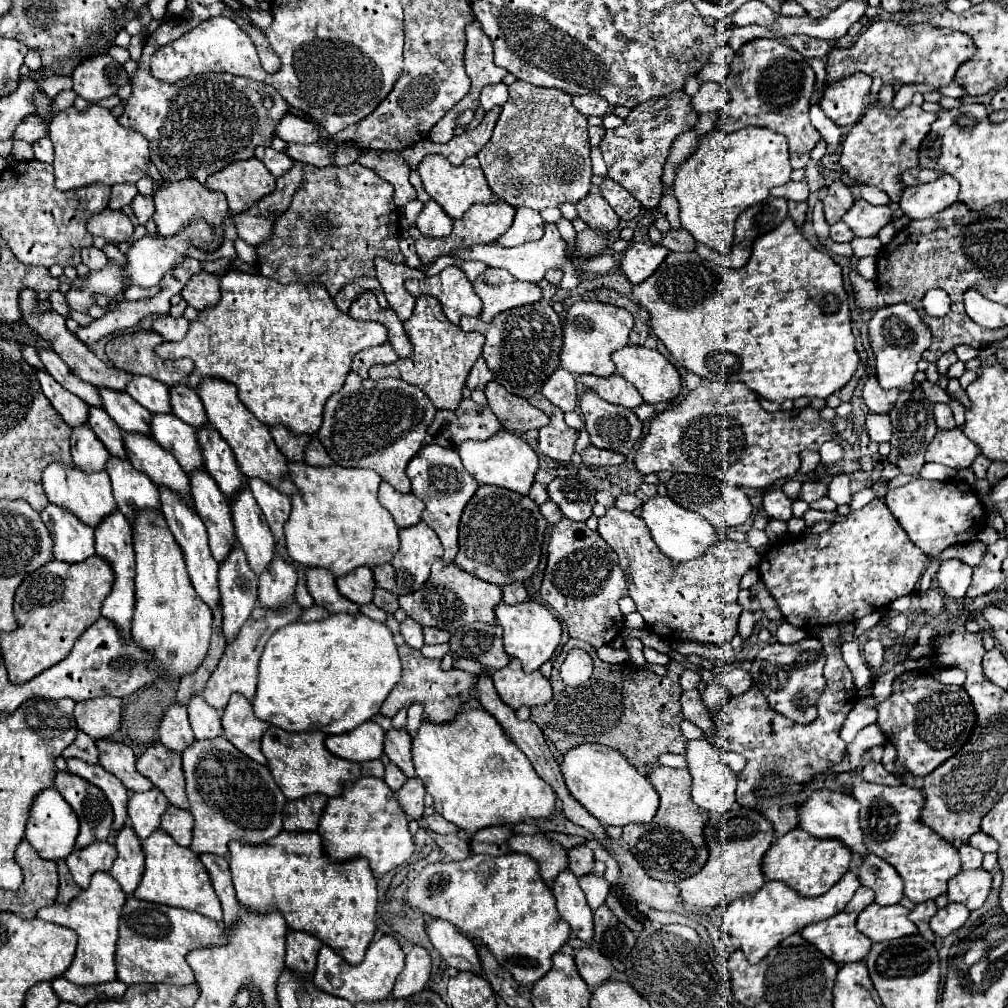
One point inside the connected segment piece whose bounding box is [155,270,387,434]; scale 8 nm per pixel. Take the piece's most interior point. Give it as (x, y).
(287, 347)

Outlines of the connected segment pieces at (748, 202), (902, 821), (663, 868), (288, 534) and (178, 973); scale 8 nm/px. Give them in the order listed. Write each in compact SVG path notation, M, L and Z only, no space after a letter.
M747 126L743 130L737 130L733 134L725 134L721 130L713 130L711 134L707 132L705 136L699 138L699 148L675 170L675 182L673 182L673 192L679 202L679 218L681 226L693 234L693 238L721 254L731 252L733 244L733 232L735 232L735 220L737 216L753 206L763 202L769 196L769 190L773 186L787 184L791 178L791 162L789 162L789 150L787 150L787 140L785 136L779 136L777 132L771 132L767 128L757 128L757 126Z
M853 776L853 796L861 804L861 830L863 844L869 854L875 854L889 862L903 878L903 894L915 904L933 900L947 892L947 882L961 872L961 860L957 848L943 840L937 832L927 828L921 820L925 798L911 786L883 786L865 782L861 776Z
M657 766L649 774L649 780L661 798L659 810L647 824L623 826L623 842L651 878L677 884L685 878L691 878L709 860L709 848L703 838L703 828L709 816L689 796L691 776L687 770Z
M289 462L289 474L299 488L297 494L291 496L291 514L285 522L285 540L289 558L303 566L321 566L331 570L335 576L343 576L359 566L377 566L389 562L399 550L397 524L391 514L377 500L377 486L381 476L373 470L363 468L341 468L341 466L309 466L305 462Z
M129 896L119 918L119 940L115 950L117 978L123 980L127 986L139 982L191 984L195 978L193 970L185 962L185 954L201 946L215 946L223 942L223 928L219 926L219 922L207 916L183 908L147 904Z

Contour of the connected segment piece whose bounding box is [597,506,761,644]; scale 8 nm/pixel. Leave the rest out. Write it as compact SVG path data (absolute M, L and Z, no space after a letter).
M615 506L607 508L607 514L599 518L597 532L617 552L629 584L629 596L635 600L637 612L655 634L665 640L677 638L709 644L725 644L735 636L739 614L743 612L737 602L739 580L761 560L755 548L725 538L711 544L703 556L673 566L671 558L655 548L643 520Z

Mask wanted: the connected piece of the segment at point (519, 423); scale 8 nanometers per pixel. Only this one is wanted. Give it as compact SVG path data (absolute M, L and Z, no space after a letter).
M497 382L487 384L485 396L489 408L509 432L527 432L531 428L541 428L549 422L549 418L541 410L531 406L525 398L509 394Z

